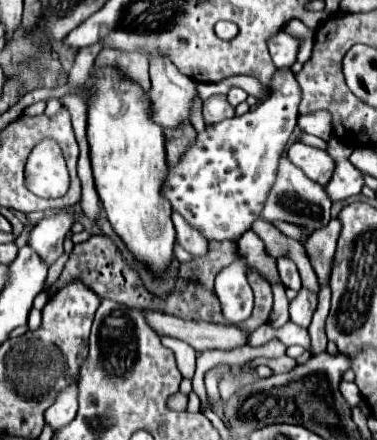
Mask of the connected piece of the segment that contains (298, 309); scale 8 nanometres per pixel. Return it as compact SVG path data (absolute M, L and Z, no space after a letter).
M299 290L297 298L291 300L291 308L289 308L291 310L291 322L307 328L315 308L317 308L317 296L309 290Z

